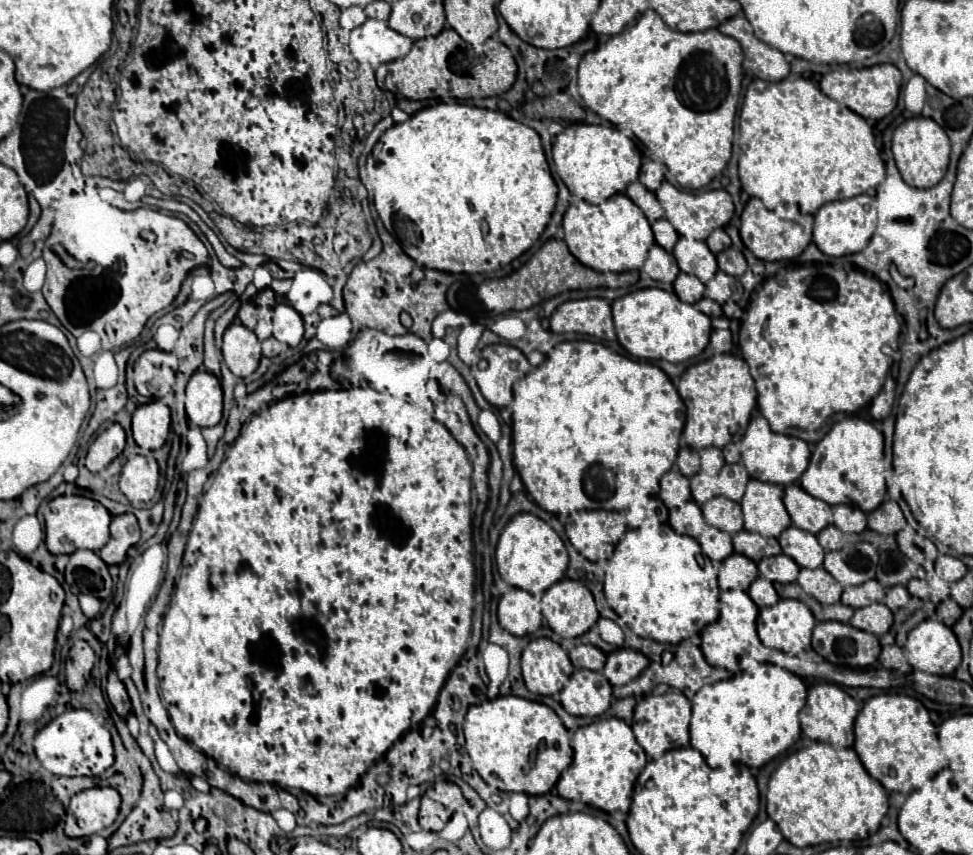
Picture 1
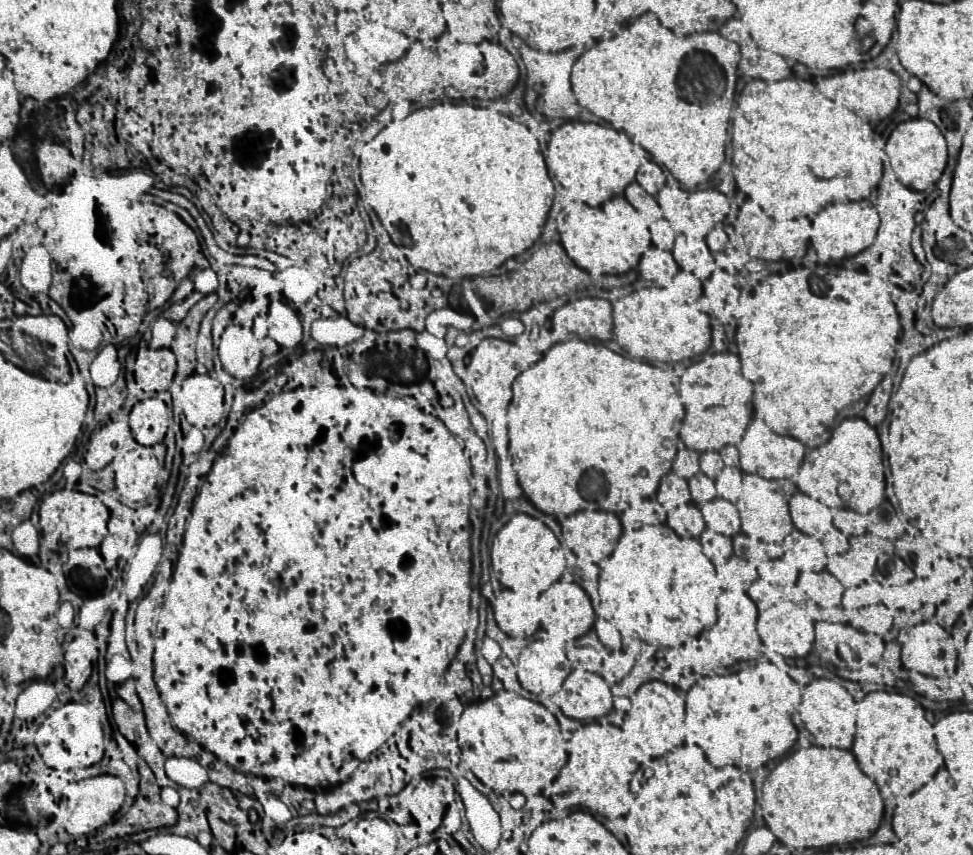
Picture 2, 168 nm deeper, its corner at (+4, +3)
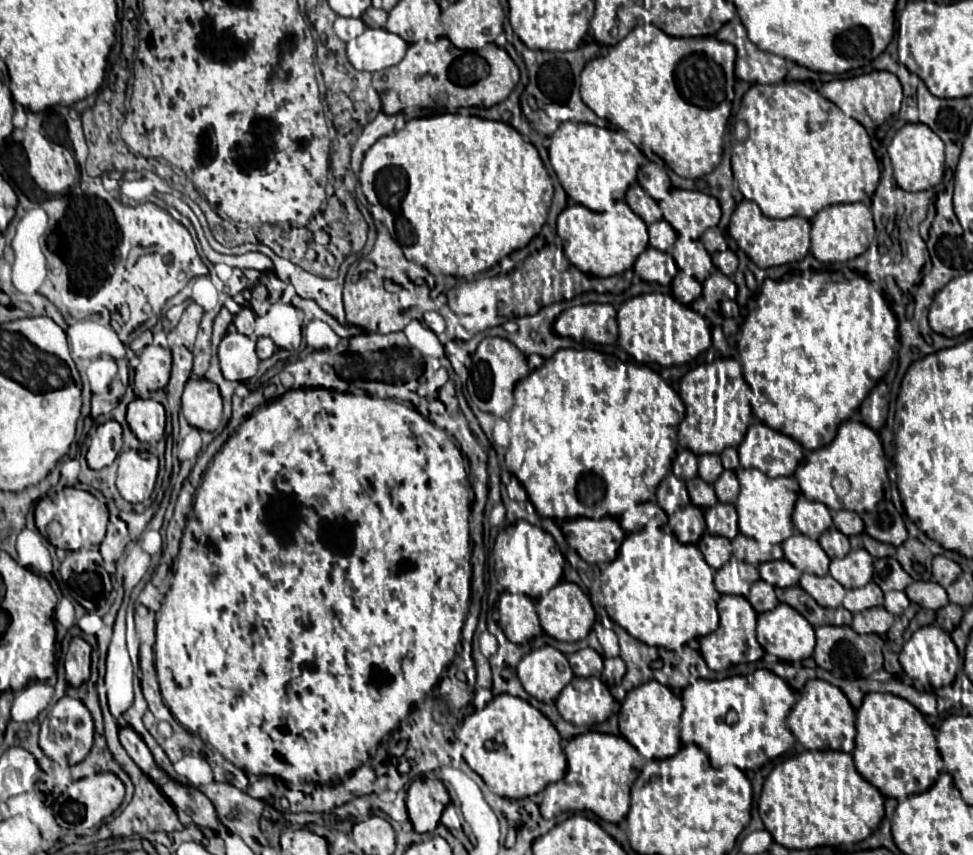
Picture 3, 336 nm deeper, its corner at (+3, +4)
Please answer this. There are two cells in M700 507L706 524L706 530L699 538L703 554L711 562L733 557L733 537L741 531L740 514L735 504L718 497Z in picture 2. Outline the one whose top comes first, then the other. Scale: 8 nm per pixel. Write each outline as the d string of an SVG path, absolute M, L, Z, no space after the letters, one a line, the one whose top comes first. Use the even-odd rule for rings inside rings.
M718 497L700 507L706 529L732 537L741 531L740 514L733 502Z
M706 529L700 535L702 551L711 562L723 562L729 556L733 557L733 537L718 534Z

